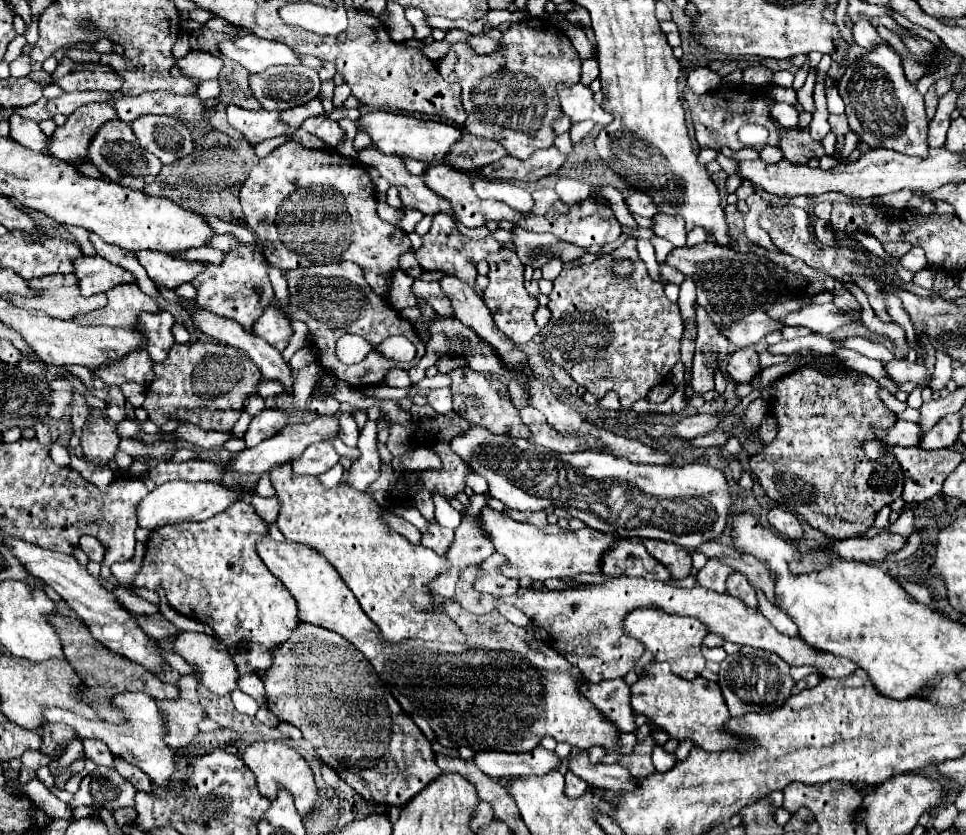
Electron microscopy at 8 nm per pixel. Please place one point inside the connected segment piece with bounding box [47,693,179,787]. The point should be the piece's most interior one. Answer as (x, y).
(141, 741)

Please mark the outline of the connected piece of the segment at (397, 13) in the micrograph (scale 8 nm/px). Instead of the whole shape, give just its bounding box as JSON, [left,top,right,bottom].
[385,1,413,41]

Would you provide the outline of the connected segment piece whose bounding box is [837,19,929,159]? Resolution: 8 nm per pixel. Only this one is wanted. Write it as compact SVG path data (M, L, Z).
M861 19L853 25L853 37L857 45L869 49L869 55L859 57L837 83L839 95L845 103L849 129L869 147L885 147L925 159L929 155L929 119L925 113L923 95L905 79L901 57L887 41L877 35L875 27L867 19Z

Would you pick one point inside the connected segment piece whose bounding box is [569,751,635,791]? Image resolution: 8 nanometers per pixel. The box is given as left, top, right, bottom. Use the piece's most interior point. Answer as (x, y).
(614, 777)

